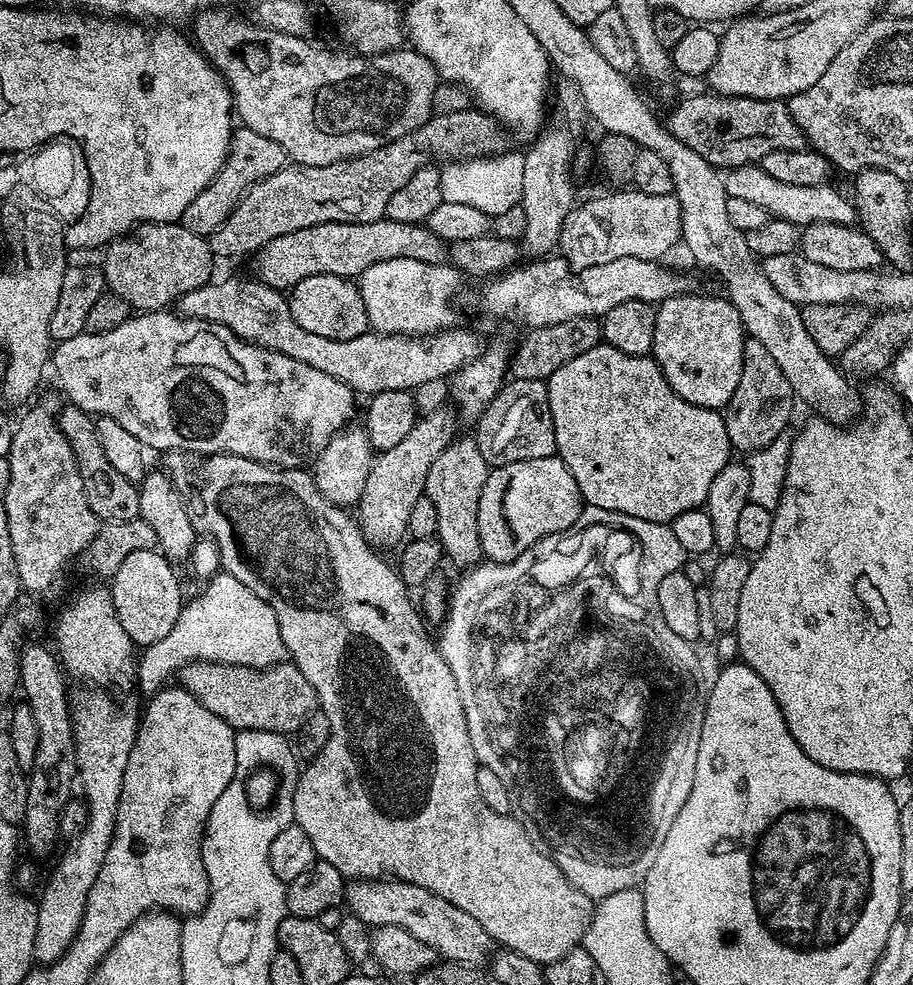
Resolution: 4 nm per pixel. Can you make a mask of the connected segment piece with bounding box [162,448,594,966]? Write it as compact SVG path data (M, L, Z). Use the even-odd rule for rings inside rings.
M174 448L170 452L163 453L162 471L168 476L170 482L174 486L174 490L178 494L178 498L182 498L182 506L186 510L186 514L190 518L190 522L194 526L194 530L201 536L210 539L214 542L214 546L218 546L218 554L220 555L220 568L225 572L229 572L234 578L238 578L238 582L242 582L242 586L246 586L246 590L250 590L254 594L258 594L258 598L262 598L262 602L266 602L270 606L270 610L274 610L274 618L278 618L278 630L282 634L282 642L284 643L284 651L290 657L291 663L295 664L298 670L302 670L302 674L306 674L306 682L310 682L310 686L314 686L316 691L316 698L319 707L326 714L326 718L330 718L330 738L326 742L326 746L320 751L317 756L311 760L307 765L308 768L296 780L296 788L291 789L292 794L292 818L296 825L302 830L306 830L306 838L310 838L310 843L314 846L317 857L319 859L330 862L330 866L334 866L334 870L338 870L345 878L351 878L353 881L363 880L365 878L392 878L398 880L405 880L414 886L422 886L426 890L430 890L434 894L438 894L438 898L446 898L446 902L450 902L454 906L458 906L458 910L466 910L466 914L470 914L470 918L475 918L482 926L482 930L486 930L486 934L491 936L493 941L501 949L508 949L532 959L534 963L547 966L553 964L558 958L562 958L567 952L572 952L584 939L584 931L588 929L588 921L592 918L592 910L594 907L593 901L586 894L582 894L582 890L575 888L572 883L566 878L566 874L558 867L556 861L552 859L551 855L543 847L536 845L527 836L526 830L511 814L494 814L494 810L490 810L490 806L486 806L486 802L482 802L482 794L478 794L478 761L476 761L476 748L472 745L472 736L468 733L468 716L466 711L466 700L462 695L462 687L455 680L454 674L447 665L446 658L441 654L437 641L428 637L428 632L424 629L426 620L423 615L412 605L410 589L407 584L400 578L400 573L395 567L392 568L384 560L379 560L375 556L377 553L373 547L364 539L360 533L360 528L354 522L350 522L343 516L341 509L337 505L331 504L327 498L320 491L316 489L316 482L312 479L311 471L304 468L273 468L270 464L259 464L253 460L247 460L241 456L229 456L227 454L205 454L202 452L187 452L181 448Z

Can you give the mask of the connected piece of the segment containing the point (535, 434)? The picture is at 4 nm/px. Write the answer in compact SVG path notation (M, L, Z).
M512 380L505 383L499 394L486 406L486 410L475 421L474 439L482 458L486 458L489 469L501 468L510 462L526 462L530 458L546 458L556 455L554 438L554 418L550 414L548 385L542 380Z

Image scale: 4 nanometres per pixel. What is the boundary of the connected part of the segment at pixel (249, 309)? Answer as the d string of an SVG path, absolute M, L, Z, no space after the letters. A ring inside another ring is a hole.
M255 278L218 280L203 284L198 290L190 290L190 294L186 294L179 300L179 311L193 320L209 320L226 326L251 344L281 352L290 358L298 358L298 362L306 362L306 366L314 366L314 370L322 370L322 374L330 374L330 378L338 378L340 382L346 382L357 394L368 392L367 395L373 397L386 390L406 392L422 386L422 382L431 382L433 378L448 380L462 366L466 366L474 357L479 356L482 351L479 338L474 333L460 328L461 326L421 336L385 336L369 330L363 332L358 338L349 340L322 338L322 334L310 334L310 330L302 330L302 326L294 322L294 314L290 314L290 306L283 291L266 286Z

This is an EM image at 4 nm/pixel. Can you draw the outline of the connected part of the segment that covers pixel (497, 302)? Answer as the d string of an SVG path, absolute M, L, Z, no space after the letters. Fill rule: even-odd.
M536 258L525 268L518 268L514 272L500 274L491 281L493 283L484 292L484 308L492 316L508 316L515 308L520 308L524 320L529 329L550 326L554 322L566 322L570 318L582 318L591 316L602 318L614 306L621 302L646 302L653 306L659 306L666 298L683 296L689 291L688 280L671 272L668 268L662 268L662 264L655 260L643 260L642 258L614 258L614 262L602 262L598 266L573 270L563 258Z

